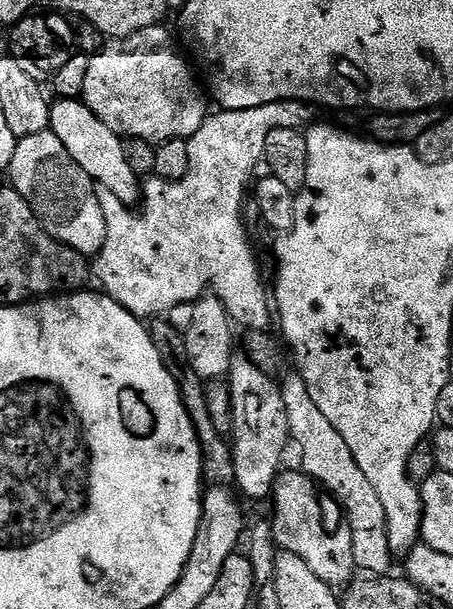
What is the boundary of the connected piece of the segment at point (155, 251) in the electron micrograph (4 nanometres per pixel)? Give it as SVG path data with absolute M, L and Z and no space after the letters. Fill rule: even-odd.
M272 101L263 107L251 107L243 111L221 109L206 116L203 127L188 138L191 151L191 167L187 178L189 185L189 209L169 193L170 186L157 179L146 180L143 185L143 206L145 209L124 205L111 196L104 198L107 219L107 239L91 265L91 273L98 281L105 296L115 299L131 315L142 319L153 319L165 315L176 305L188 306L199 297L206 296L210 285L212 292L225 304L230 318L238 326L249 325L250 330L265 331L270 328L271 293L261 282L261 269L253 249L241 236L245 229L241 226L241 208L245 205L245 188L249 176L262 164L265 155L267 135L279 127L301 129L314 120L314 110L304 101Z

